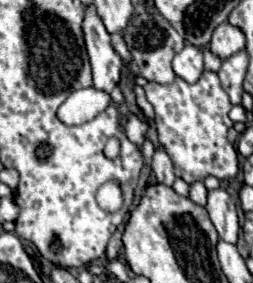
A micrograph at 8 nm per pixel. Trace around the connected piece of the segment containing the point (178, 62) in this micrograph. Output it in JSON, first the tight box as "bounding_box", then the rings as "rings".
{"bounding_box":[172,44,204,82],"rings":[[[186,44],[182,48],[182,52],[178,52],[172,60],[172,68],[176,72],[176,76],[180,76],[186,82],[196,82],[200,78],[200,74],[204,72],[204,62],[202,62],[202,50]]]}

